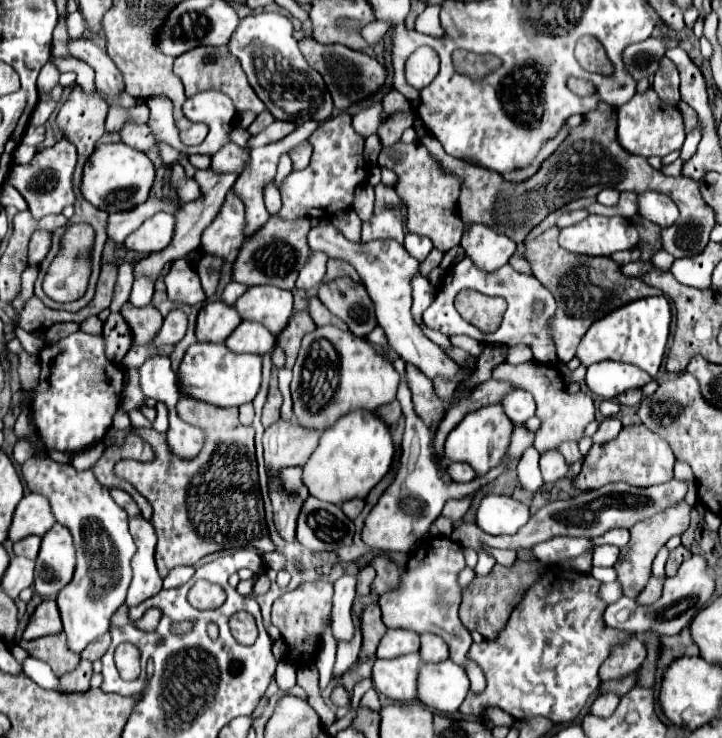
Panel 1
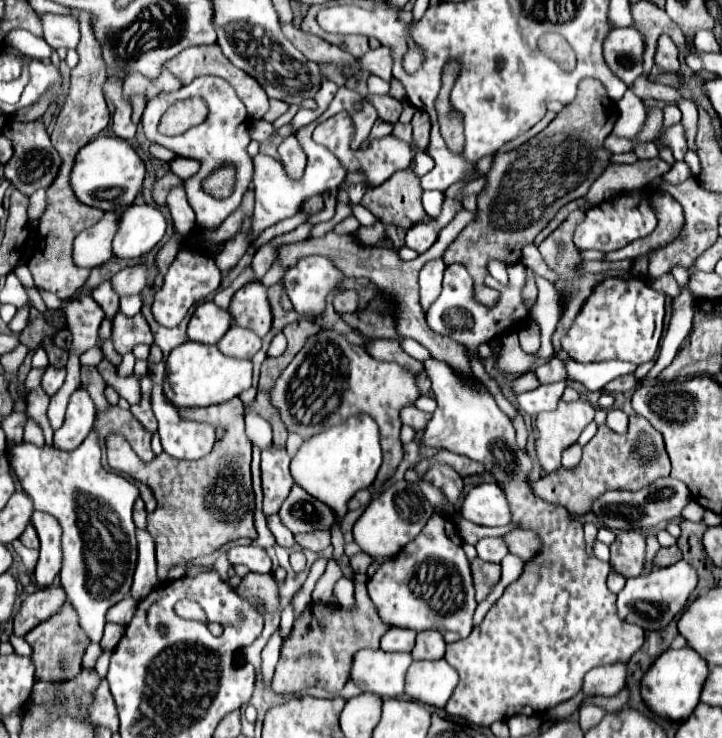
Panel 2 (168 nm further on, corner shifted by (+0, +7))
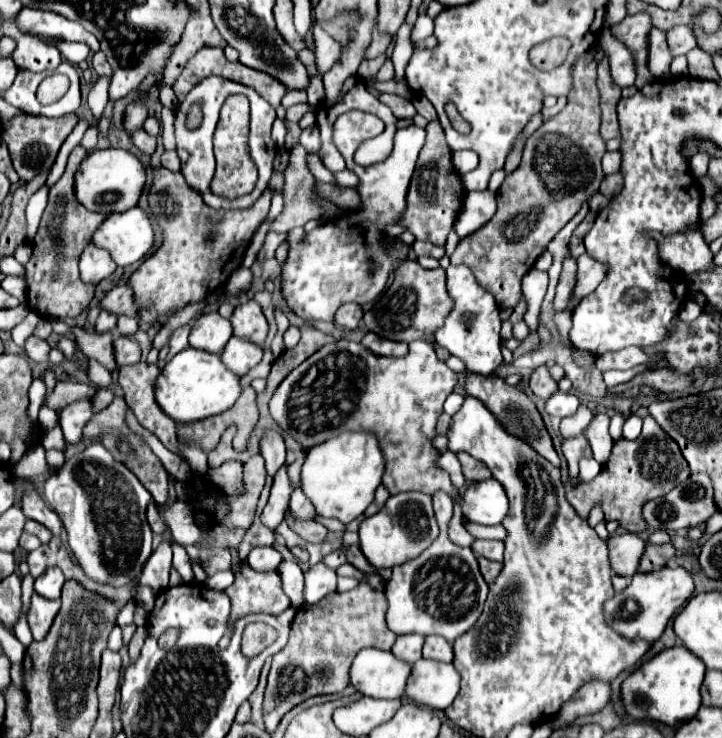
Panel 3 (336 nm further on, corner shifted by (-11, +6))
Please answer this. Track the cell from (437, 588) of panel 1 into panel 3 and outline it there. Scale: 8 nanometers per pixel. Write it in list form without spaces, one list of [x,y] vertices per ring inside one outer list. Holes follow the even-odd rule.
[[[444,491],[432,495],[434,515],[440,527],[438,539],[416,559],[392,569],[392,579],[386,583],[388,599],[388,629],[396,635],[420,633],[420,635],[442,635],[450,643],[466,633],[482,613],[488,585],[480,575],[478,561],[470,547],[454,545],[448,535],[448,521],[452,517],[452,499]]]

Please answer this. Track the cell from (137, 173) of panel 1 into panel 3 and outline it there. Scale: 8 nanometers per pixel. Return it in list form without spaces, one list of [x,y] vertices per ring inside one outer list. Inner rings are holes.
[[[98,149],[90,153],[78,167],[74,179],[74,195],[88,211],[116,213],[136,207],[144,189],[144,167],[142,163],[124,149]]]

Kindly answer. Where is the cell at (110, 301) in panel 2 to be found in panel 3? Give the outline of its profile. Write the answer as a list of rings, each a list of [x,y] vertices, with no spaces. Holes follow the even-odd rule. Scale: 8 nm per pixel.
[[[100,311],[100,317],[98,317],[98,321],[96,321],[96,325],[94,325],[94,329],[98,331],[98,333],[104,333],[104,331],[112,331],[114,327],[116,327],[116,315],[112,315],[112,313],[108,313],[108,311]]]

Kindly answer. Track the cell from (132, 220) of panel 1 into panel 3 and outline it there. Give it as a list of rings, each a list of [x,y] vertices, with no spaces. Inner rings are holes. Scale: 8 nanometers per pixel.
[[[88,245],[80,257],[80,279],[82,283],[98,285],[102,279],[110,277],[116,269],[116,263],[112,257],[94,245]]]

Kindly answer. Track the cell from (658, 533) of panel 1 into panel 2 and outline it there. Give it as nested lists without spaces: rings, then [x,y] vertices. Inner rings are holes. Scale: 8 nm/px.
[[[623,530],[617,534],[615,544],[611,546],[611,566],[615,572],[625,578],[633,578],[643,572],[647,536],[647,532],[637,530]]]

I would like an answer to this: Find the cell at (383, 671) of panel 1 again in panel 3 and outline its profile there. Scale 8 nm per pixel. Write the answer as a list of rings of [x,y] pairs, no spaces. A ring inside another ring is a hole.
[[[364,649],[350,667],[350,685],[372,699],[396,699],[404,695],[412,667],[396,659],[390,651]]]

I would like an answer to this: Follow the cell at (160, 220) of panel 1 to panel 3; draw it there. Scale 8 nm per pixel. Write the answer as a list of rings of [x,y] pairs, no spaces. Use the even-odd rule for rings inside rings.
[[[140,207],[112,213],[94,231],[92,243],[104,247],[120,267],[132,265],[152,249],[154,229],[150,215]]]

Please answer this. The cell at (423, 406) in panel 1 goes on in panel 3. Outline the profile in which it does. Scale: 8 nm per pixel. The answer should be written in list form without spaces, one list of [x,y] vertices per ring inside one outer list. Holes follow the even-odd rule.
[[[368,331],[362,339],[362,345],[368,347],[372,353],[376,355],[386,355],[386,357],[404,357],[408,353],[408,345],[406,343],[398,343],[398,341],[388,341],[378,337],[376,333]]]

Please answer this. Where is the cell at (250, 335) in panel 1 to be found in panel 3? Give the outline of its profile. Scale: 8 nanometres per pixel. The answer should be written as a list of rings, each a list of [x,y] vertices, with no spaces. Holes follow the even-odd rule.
[[[232,337],[226,347],[222,351],[222,361],[226,363],[228,371],[236,373],[236,375],[246,375],[254,365],[260,363],[262,359],[262,347],[250,343],[250,341],[244,341],[244,339],[238,339],[238,337]]]

